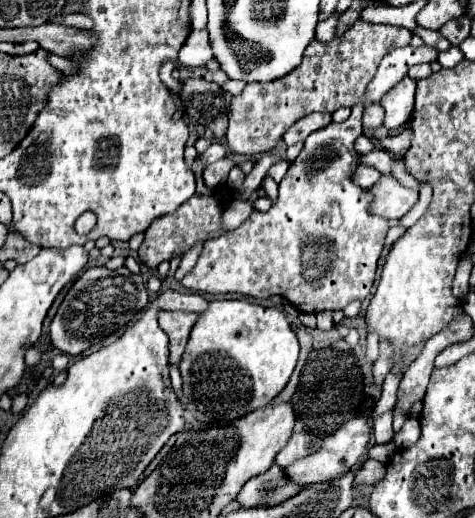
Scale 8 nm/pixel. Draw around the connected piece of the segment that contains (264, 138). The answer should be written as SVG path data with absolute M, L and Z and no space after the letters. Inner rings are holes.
M357 20L355 26L351 30L345 32L345 36L341 38L333 38L331 42L319 42L313 40L309 44L309 48L305 50L303 62L299 68L293 70L293 74L287 74L281 80L269 82L269 84L257 84L257 82L249 82L243 92L239 96L233 96L233 102L229 106L229 128L227 128L227 148L235 154L245 154L245 156L255 156L255 154L263 154L263 152L271 152L279 140L283 138L283 134L287 132L289 126L293 126L297 120L305 118L311 112L329 112L333 114L337 108L341 106L357 106L357 102L361 102L365 106L362 118L364 130L373 130L379 128L383 124L383 108L380 104L365 102L367 84L373 80L373 74L377 72L377 66L381 62L381 58L385 54L389 54L389 50L393 48L401 48L407 46L411 42L411 32L401 28L401 26L391 26L391 24L367 24L363 20Z

